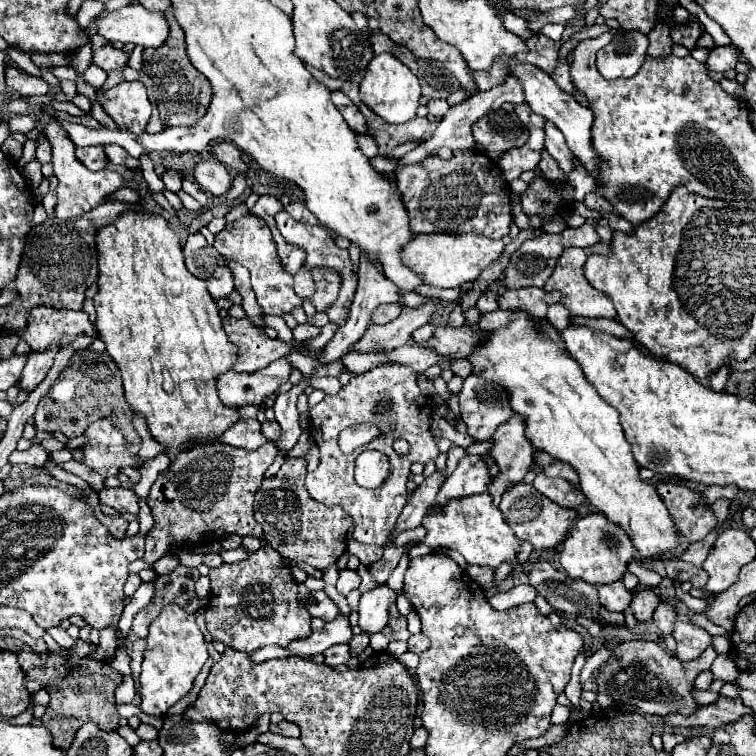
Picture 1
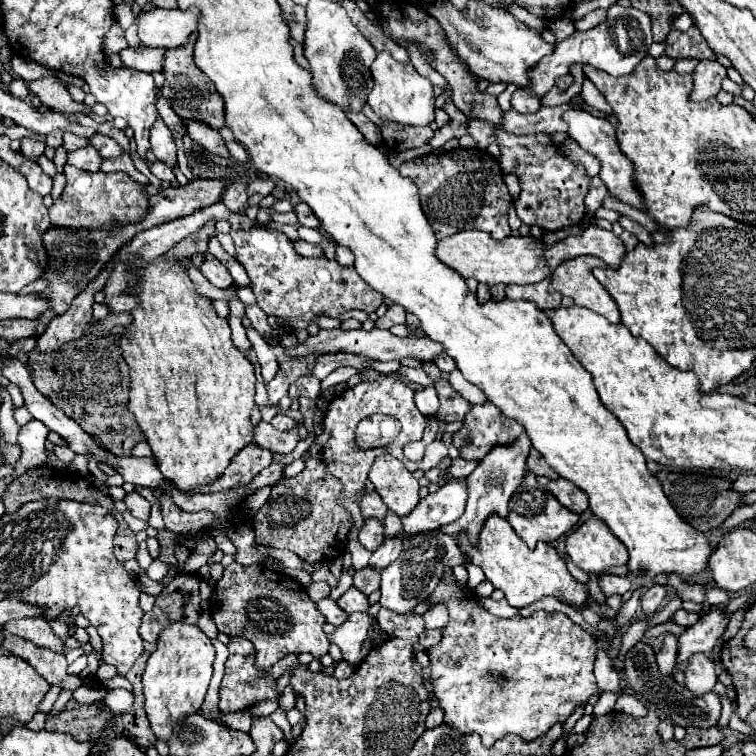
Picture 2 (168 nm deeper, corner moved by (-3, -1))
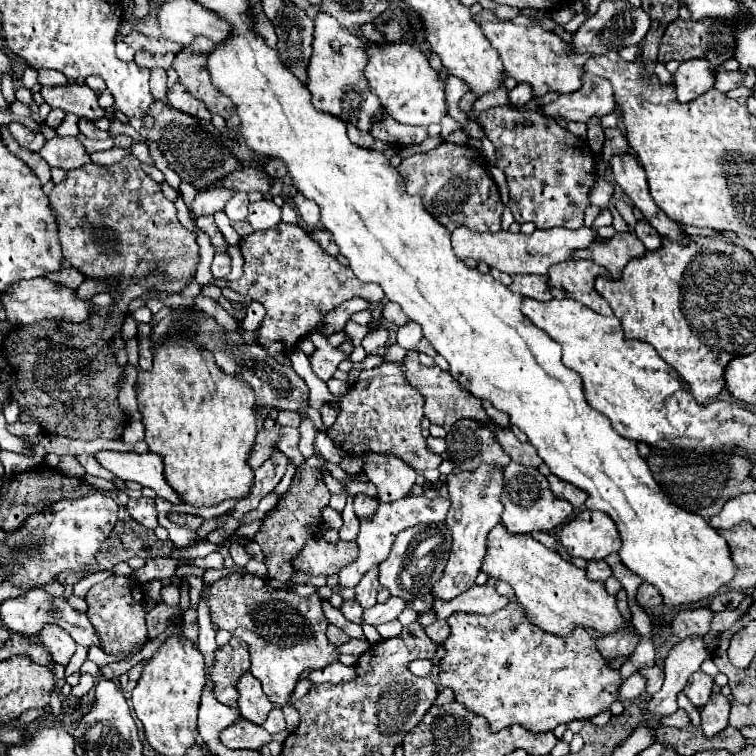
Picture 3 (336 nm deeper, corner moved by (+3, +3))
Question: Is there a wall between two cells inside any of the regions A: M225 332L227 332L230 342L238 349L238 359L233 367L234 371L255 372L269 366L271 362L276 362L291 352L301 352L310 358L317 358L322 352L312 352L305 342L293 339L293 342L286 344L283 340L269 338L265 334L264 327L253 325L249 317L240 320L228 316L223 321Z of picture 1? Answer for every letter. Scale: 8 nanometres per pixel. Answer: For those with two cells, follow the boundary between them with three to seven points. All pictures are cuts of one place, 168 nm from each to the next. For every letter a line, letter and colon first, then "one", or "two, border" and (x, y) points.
A: one

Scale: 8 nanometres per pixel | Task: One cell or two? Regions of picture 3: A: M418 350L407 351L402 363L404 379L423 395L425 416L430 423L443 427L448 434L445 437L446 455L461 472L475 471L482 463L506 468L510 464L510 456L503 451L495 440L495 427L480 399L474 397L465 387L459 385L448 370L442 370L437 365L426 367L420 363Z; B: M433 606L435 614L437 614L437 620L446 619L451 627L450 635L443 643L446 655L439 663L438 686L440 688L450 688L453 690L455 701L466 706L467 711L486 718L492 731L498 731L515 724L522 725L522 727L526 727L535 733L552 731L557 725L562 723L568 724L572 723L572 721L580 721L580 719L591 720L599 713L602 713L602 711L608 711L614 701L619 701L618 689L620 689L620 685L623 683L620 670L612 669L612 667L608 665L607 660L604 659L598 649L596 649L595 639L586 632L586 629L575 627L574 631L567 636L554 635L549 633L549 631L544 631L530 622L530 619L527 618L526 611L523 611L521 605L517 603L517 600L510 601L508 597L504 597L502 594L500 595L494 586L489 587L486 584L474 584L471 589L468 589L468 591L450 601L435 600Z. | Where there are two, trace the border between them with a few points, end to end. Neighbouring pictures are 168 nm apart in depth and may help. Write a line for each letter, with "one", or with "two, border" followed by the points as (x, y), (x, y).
A: two, border (493, 426), (477, 420), (461, 418), (450, 428), (449, 432)
B: two, border (511, 602), (500, 610), (489, 614), (459, 611), (453, 612), (446, 619)

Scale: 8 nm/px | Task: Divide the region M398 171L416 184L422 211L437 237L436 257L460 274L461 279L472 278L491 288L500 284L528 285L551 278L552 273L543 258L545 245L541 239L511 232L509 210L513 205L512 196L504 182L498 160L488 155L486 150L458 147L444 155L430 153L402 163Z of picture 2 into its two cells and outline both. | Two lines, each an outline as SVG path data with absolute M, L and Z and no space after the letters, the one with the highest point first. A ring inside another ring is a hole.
M458 147L444 155L430 153L402 163L398 171L416 184L422 211L437 240L466 230L481 231L496 241L512 234L509 227L512 196L498 160L486 150Z
M466 230L446 237L445 239L437 240L435 250L436 257L439 261L445 263L451 269L454 269L460 274L461 279L475 279L478 283L485 283L488 288L495 287L496 285L528 285L539 283L543 279L551 278L551 272L547 263L543 258L545 252L545 245L541 242L540 238L535 238L528 234L526 237L518 233L512 233L505 238L505 240L496 241L490 235L477 230Z

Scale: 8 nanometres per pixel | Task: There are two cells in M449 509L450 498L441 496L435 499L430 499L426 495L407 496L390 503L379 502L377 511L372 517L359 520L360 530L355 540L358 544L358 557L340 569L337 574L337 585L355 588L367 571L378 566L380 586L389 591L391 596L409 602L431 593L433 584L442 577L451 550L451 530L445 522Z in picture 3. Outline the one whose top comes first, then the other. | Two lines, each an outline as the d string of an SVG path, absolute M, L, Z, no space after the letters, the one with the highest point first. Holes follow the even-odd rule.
M426 495L407 496L390 503L379 502L377 511L375 511L372 517L359 520L360 530L355 540L356 544L358 544L358 557L340 569L337 574L337 585L339 587L355 588L367 571L377 567L377 565L380 565L387 559L392 544L394 544L394 540L400 532L418 524L445 522L449 509L450 498L442 498L441 496L435 499L430 499Z
M446 522L418 524L400 532L392 544L389 556L378 566L380 586L393 597L407 602L431 593L433 584L442 577L451 550L451 530Z

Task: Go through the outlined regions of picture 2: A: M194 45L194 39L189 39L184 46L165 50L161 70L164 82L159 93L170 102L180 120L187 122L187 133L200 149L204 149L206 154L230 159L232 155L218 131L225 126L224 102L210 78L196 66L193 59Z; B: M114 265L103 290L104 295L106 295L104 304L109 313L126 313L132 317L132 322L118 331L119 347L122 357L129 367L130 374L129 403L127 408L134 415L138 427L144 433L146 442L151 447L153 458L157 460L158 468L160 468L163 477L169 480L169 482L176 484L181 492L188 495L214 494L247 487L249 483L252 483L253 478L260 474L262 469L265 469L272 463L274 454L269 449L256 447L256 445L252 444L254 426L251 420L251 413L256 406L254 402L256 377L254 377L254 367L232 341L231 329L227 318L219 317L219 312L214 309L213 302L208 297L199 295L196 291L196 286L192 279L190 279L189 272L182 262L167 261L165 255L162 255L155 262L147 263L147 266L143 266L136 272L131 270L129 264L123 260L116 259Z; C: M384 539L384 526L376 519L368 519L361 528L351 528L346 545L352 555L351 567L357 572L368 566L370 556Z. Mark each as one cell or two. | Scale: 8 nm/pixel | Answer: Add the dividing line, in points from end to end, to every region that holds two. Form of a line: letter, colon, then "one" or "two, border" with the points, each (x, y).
A: two, border (186, 121), (188, 119), (199, 119), (217, 130)
B: two, border (251, 444), (248, 443), (244, 446), (230, 460), (224, 471), (213, 481), (183, 491)
C: two, border (359, 528), (356, 536), (357, 540), (371, 553)

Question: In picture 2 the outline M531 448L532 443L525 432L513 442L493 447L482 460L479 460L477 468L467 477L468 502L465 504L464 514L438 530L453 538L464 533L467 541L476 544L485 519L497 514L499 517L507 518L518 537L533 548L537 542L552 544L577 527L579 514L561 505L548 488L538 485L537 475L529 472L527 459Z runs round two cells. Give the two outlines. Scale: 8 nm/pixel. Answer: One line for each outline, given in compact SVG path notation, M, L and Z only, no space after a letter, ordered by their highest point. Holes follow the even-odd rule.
M525 432L521 433L519 438L513 442L493 447L482 460L479 460L477 468L467 477L468 502L465 504L464 514L458 520L443 525L438 530L453 538L464 533L467 541L476 544L480 530L488 516L497 514L499 517L507 518L510 498L529 473L527 459L531 448L533 448L532 443Z
M527 473L522 484L519 485L516 492L512 494L508 504L508 523L512 530L517 533L530 548L536 546L537 542L552 544L556 539L569 534L573 528L577 527L580 519L579 514L570 511L557 501L556 497L548 491L548 488L538 485L534 473Z

